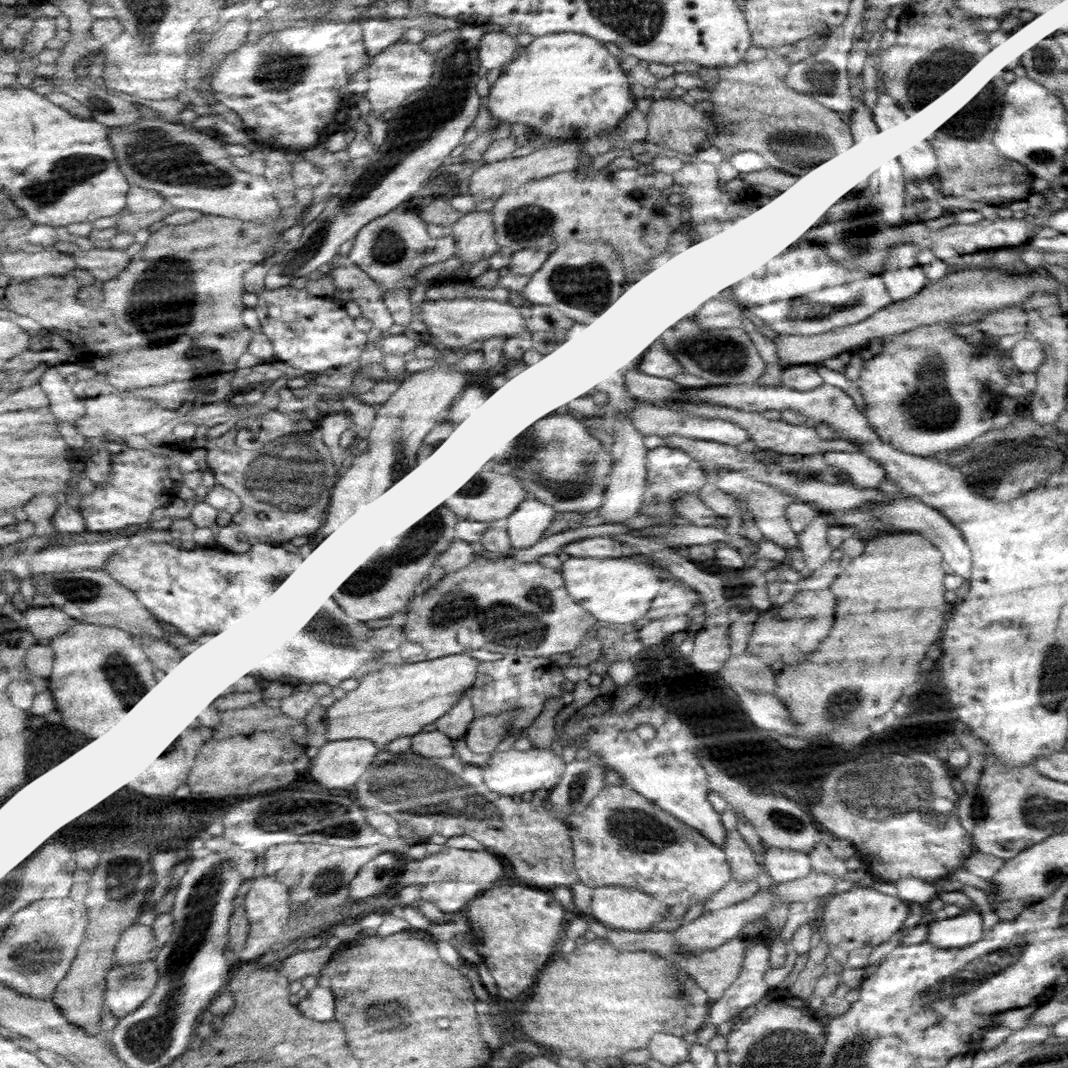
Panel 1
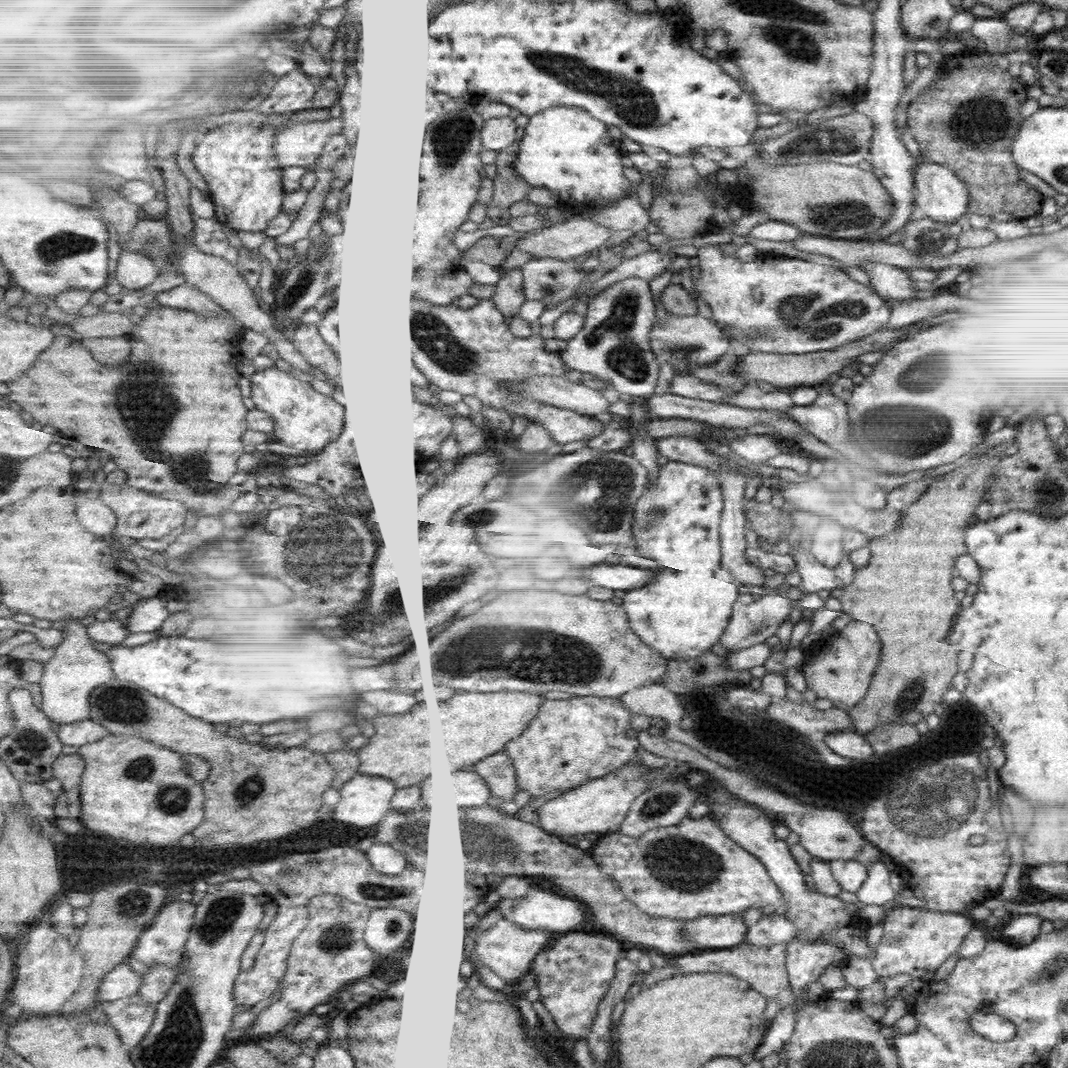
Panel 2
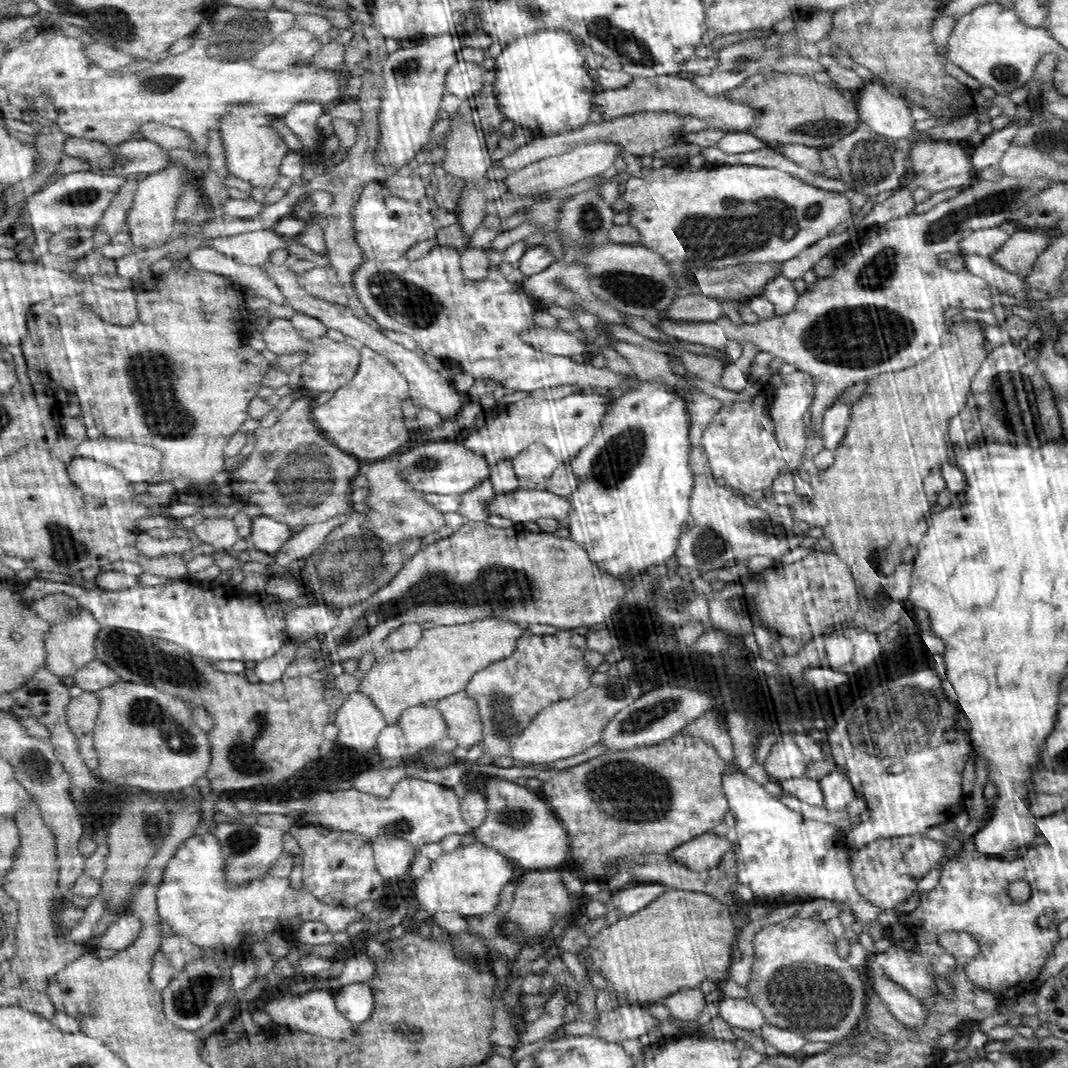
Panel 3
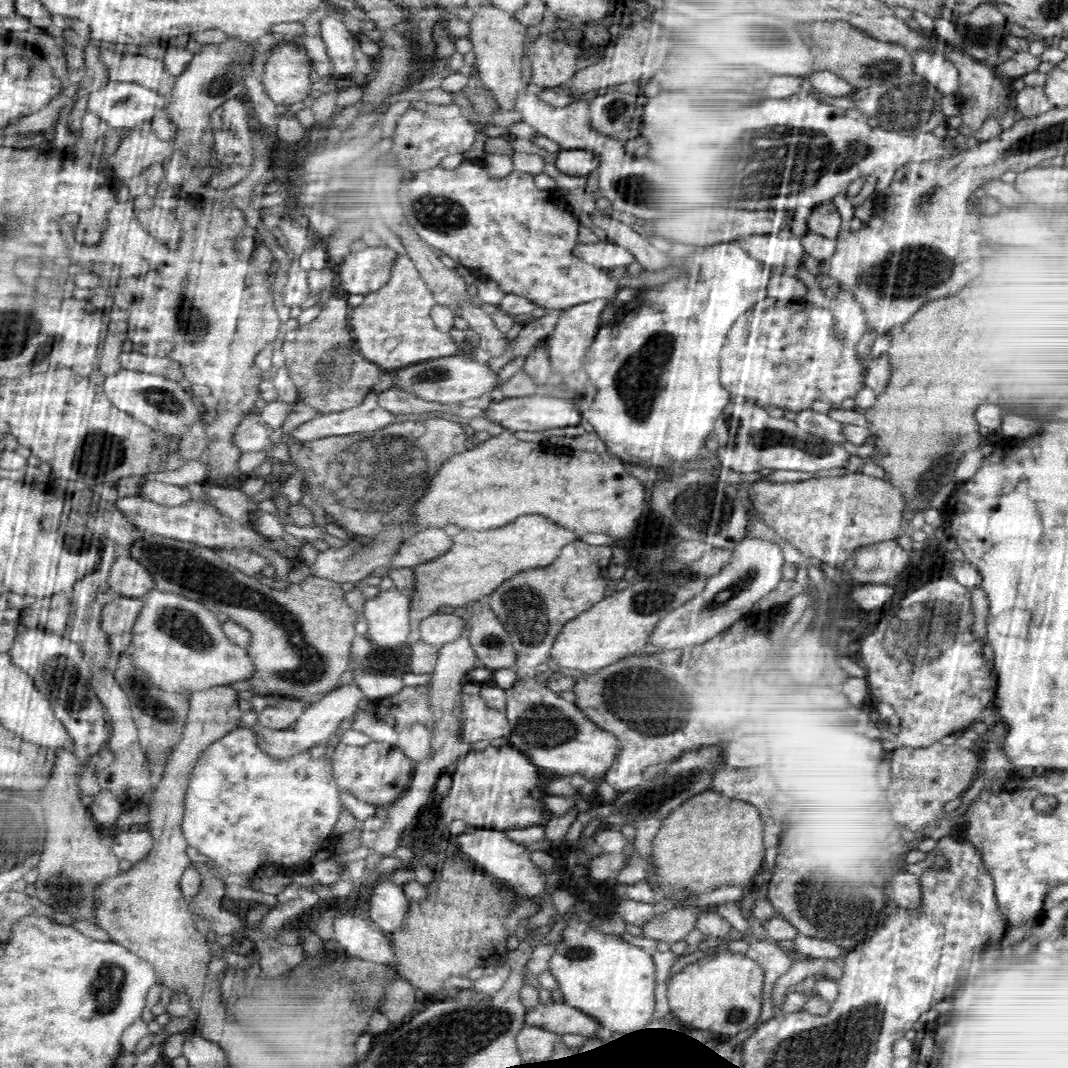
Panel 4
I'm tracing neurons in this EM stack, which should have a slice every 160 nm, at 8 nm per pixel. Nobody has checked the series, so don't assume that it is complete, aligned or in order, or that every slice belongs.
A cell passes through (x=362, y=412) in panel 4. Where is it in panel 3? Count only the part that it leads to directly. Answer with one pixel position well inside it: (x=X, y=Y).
(x=268, y=537)

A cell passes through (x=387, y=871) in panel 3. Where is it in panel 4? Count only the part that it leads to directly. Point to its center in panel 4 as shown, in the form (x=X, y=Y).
(x=415, y=741)

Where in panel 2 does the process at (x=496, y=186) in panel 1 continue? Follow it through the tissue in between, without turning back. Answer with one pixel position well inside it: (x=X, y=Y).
(x=577, y=237)

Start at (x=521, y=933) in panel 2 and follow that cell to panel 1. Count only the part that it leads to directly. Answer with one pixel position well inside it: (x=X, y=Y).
(x=451, y=897)

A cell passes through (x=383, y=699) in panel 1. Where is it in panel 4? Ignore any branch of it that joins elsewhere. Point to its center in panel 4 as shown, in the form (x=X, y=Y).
(x=480, y=561)

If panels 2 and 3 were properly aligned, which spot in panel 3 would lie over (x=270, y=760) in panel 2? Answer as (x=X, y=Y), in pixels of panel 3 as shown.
(x=262, y=701)

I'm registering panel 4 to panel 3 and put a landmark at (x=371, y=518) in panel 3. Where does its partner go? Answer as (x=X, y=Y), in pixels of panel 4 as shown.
(x=400, y=427)

